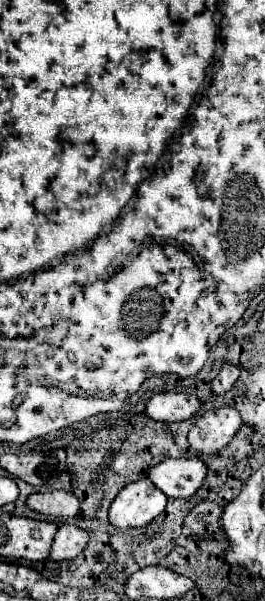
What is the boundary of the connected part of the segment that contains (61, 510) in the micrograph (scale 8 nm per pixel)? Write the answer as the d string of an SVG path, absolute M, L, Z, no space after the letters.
M55 490L47 494L37 492L27 498L27 508L47 516L73 518L79 512L79 500L75 498L73 492L65 492L65 490Z

